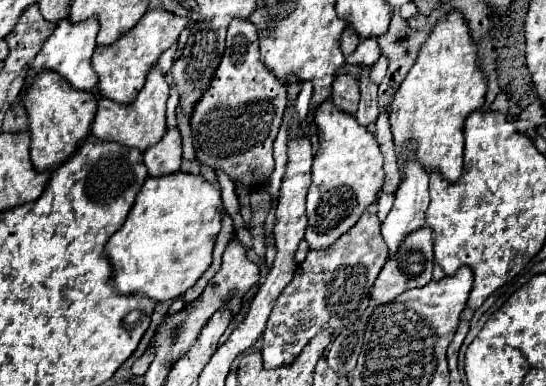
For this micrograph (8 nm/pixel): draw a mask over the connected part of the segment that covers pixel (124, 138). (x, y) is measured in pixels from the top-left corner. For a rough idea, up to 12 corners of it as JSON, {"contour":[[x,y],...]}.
{"contour":[[152,66],[130,104],[98,94],[96,138],[142,152],[166,130],[168,86]]}

